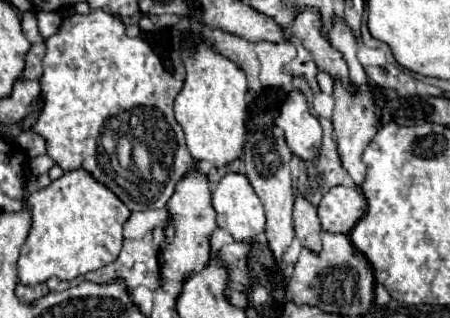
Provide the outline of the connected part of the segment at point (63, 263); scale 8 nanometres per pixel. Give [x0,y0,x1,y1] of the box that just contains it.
[17,167,131,285]

